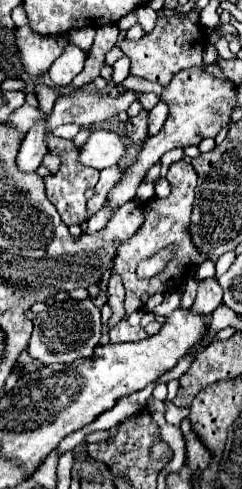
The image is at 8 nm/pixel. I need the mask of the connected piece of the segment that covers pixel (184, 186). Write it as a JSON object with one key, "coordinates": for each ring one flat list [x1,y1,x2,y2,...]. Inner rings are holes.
{"coordinates":[[179,160,175,164,171,164,169,172,167,172,167,180,171,184,171,194,167,198,151,198,145,202,145,208,149,208,149,212,145,212,145,220,141,224,141,228,129,238,125,240,115,256,115,266,113,270,123,278,125,284,125,314,129,316,135,310,145,308,145,302,149,300,149,296,153,296,155,292,171,292,173,288,179,288,187,276,189,266,199,264,201,262,201,254,197,252,197,248,193,248,191,244,191,236,189,236,189,216,193,210,193,200,195,200,195,182,197,182,197,174,193,170,191,164],[173,246,173,258,169,260,169,264,165,266,165,270,153,278,141,280,135,274,135,268,141,260,147,260,151,256,155,256,159,250]]}

